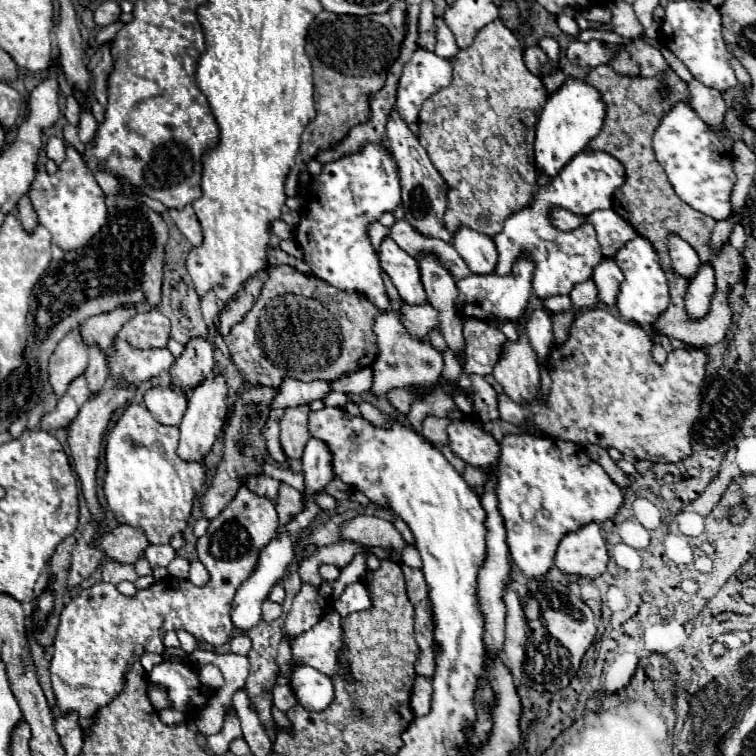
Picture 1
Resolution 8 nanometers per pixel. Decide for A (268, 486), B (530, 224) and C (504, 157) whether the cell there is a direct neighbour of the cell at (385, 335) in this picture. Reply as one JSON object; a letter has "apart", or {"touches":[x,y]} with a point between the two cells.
{"A":"apart","B":"apart","C":"apart"}

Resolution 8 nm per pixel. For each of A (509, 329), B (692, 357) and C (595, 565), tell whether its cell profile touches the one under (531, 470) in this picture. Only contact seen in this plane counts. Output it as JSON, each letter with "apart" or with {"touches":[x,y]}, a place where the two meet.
{"A":"apart","B":{"touches":[555,437]},"C":{"touches":[571,531]}}

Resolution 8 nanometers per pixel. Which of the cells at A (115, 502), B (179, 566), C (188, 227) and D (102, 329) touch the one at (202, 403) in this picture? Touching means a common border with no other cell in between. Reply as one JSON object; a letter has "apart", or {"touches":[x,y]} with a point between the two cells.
{"A":{"touches":[177,448]},"B":"apart","C":"apart","D":"apart"}

